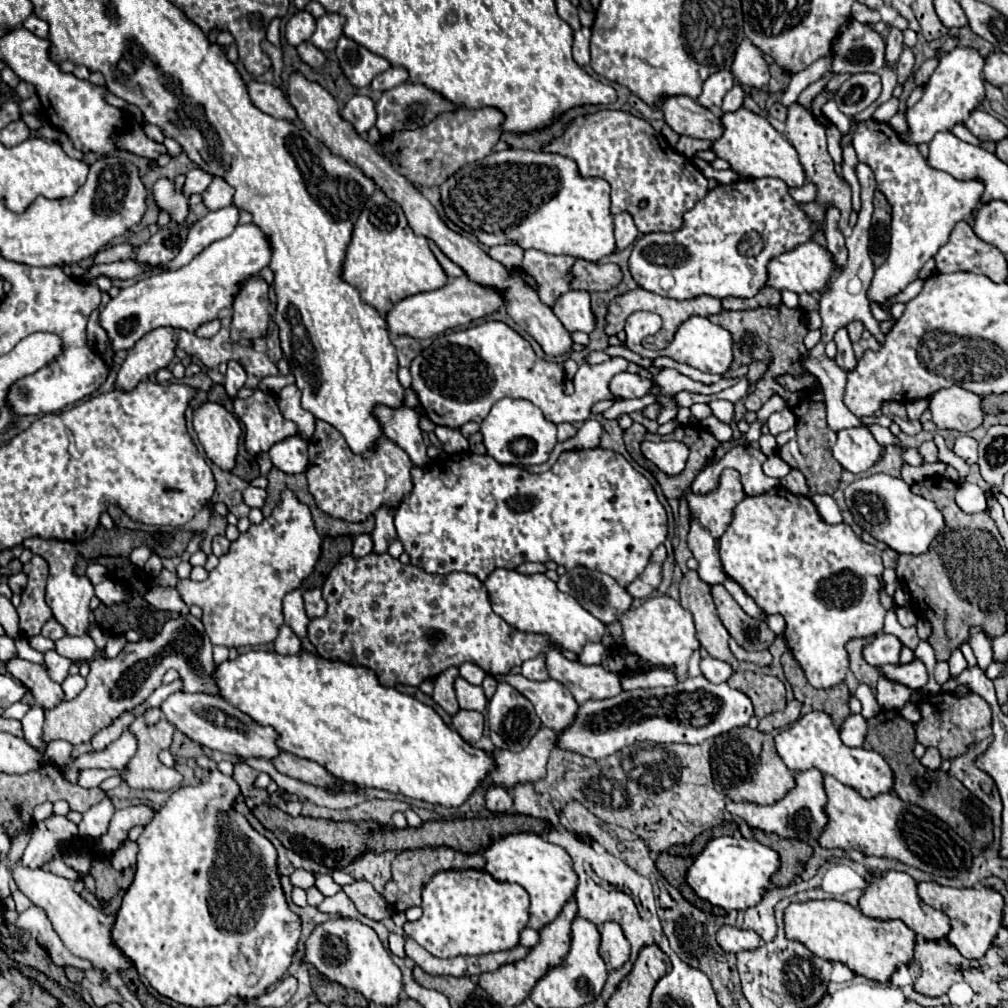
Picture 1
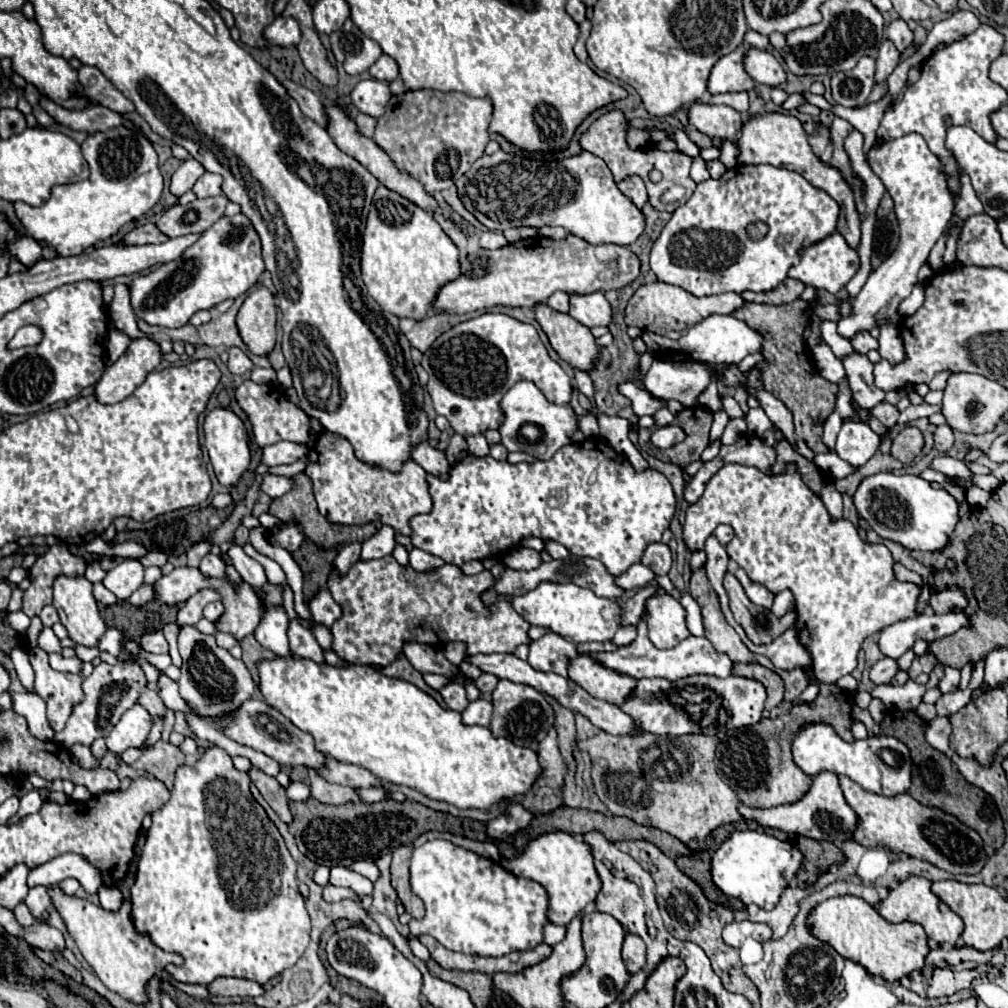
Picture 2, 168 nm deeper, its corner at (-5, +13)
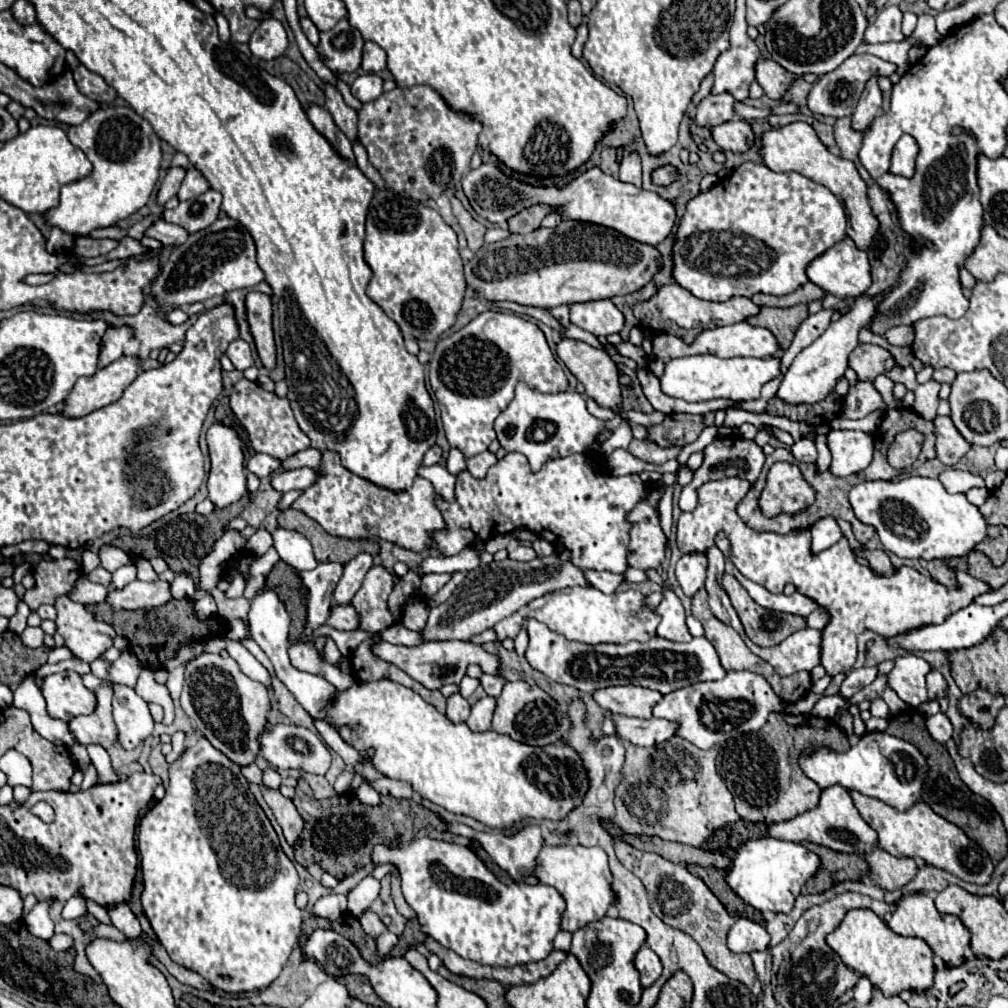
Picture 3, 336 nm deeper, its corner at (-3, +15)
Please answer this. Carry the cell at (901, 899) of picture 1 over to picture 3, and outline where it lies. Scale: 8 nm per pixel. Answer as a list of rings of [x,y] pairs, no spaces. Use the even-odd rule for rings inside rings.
[[[918,893],[918,895],[906,895],[904,899],[898,901],[892,917],[886,921],[890,929],[902,937],[920,937],[930,945],[934,955],[938,955],[948,967],[958,967],[968,959],[970,951],[970,933],[962,925],[962,921],[956,915],[938,915],[934,907],[934,899]]]

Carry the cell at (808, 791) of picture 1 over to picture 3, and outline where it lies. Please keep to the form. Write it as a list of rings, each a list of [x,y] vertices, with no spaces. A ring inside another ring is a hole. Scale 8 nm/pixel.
[[[828,787],[822,791],[820,797],[820,805],[812,811],[806,811],[804,815],[798,815],[790,821],[784,823],[772,823],[768,825],[768,833],[774,839],[782,839],[782,841],[810,841],[810,843],[818,843],[824,845],[828,849],[834,851],[842,851],[842,853],[856,853],[856,855],[868,855],[876,845],[878,845],[878,835],[876,831],[860,817],[858,809],[852,803],[850,793],[844,787]]]

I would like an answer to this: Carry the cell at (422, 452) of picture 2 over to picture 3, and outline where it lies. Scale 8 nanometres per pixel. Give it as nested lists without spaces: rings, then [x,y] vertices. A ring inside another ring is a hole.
[[[422,465],[422,467],[418,469],[418,475],[424,477],[424,479],[428,479],[428,481],[434,485],[436,493],[438,493],[444,501],[454,501],[454,499],[456,499],[456,497],[454,497],[456,477],[454,477],[452,473],[448,473],[446,467],[442,467],[442,465],[424,467],[424,465]]]

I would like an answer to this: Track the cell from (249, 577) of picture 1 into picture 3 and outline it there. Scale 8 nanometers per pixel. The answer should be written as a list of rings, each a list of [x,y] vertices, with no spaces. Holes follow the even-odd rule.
[[[132,581],[124,589],[110,587],[106,595],[106,603],[114,611],[134,611],[134,609],[150,609],[150,607],[160,607],[172,599],[170,595],[170,585],[164,581],[156,583],[142,583],[142,581]]]

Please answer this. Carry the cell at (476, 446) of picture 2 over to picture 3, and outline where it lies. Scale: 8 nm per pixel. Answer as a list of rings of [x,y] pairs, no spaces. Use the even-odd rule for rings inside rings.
[[[484,451],[484,453],[478,453],[478,455],[470,457],[470,459],[466,461],[466,465],[468,465],[468,471],[472,473],[472,477],[476,477],[476,479],[484,479],[488,467],[492,467],[496,461],[498,461],[498,459],[496,459],[494,453]]]

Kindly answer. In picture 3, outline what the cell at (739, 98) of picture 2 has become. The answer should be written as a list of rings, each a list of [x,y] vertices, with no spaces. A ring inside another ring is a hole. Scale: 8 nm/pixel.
[[[710,93],[700,101],[694,119],[700,127],[716,127],[716,125],[722,125],[724,121],[734,119],[732,107],[734,107],[734,97],[730,93],[722,93],[722,95]]]

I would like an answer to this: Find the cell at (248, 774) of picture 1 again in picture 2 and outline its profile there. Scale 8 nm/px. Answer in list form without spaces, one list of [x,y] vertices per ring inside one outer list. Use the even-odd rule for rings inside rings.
[[[256,765],[250,767],[248,771],[252,783],[258,787],[260,795],[266,799],[266,803],[276,811],[276,815],[284,821],[284,823],[290,823],[292,821],[292,815],[290,815],[290,809],[288,809],[288,797],[286,797],[286,789],[270,775],[266,775],[264,771],[260,771]]]

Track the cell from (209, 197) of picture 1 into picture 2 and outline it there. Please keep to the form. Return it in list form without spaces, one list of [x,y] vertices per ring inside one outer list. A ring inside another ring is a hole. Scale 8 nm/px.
[[[204,173],[204,175],[196,181],[196,185],[194,185],[192,191],[196,193],[198,199],[200,199],[200,197],[224,195],[224,191],[222,191],[222,177],[220,177],[220,175],[214,175],[214,173]]]

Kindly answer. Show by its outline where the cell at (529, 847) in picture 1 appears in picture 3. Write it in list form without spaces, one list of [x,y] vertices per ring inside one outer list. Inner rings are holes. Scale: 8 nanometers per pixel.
[[[544,845],[538,857],[536,877],[540,883],[556,887],[566,901],[566,911],[562,917],[562,929],[574,933],[588,923],[600,921],[606,917],[606,911],[616,903],[612,891],[612,873],[608,869],[608,857],[600,847],[582,847],[582,845]]]

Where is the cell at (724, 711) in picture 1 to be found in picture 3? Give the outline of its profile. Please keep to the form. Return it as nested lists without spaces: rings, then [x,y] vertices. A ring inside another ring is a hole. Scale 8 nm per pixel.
[[[730,671],[720,681],[702,681],[664,695],[654,707],[654,717],[680,723],[676,733],[678,737],[692,741],[700,749],[710,749],[726,743],[736,733],[758,731],[768,721],[770,713],[782,713],[786,705],[788,703],[774,693],[772,685],[762,675],[750,671]]]

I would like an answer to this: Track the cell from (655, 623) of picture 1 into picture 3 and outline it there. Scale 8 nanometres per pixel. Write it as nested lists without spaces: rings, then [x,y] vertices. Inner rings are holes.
[[[664,589],[664,601],[656,609],[662,617],[658,625],[658,635],[668,641],[690,641],[692,635],[686,627],[686,613],[674,591]]]

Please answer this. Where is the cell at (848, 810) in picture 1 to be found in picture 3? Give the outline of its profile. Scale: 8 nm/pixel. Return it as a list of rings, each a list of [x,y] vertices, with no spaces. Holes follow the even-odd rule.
[[[850,791],[850,797],[852,797],[856,809],[860,811],[860,815],[864,817],[864,821],[878,833],[878,845],[884,851],[888,851],[890,855],[894,855],[894,857],[920,857],[928,865],[934,865],[942,871],[948,871],[948,873],[960,877],[962,881],[976,883],[976,885],[990,883],[992,867],[994,867],[990,855],[976,841],[972,841],[960,827],[956,827],[954,823],[936,815],[930,809],[930,805],[918,803],[912,809],[900,813],[894,807],[890,807],[878,799],[860,795],[856,791]]]

